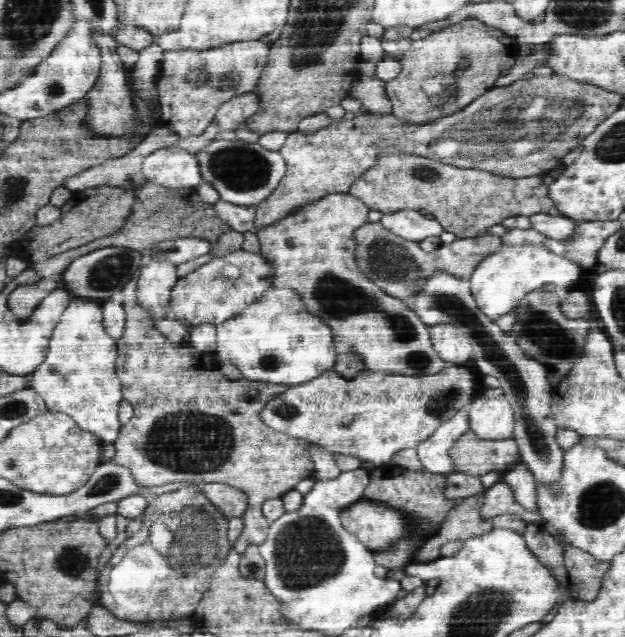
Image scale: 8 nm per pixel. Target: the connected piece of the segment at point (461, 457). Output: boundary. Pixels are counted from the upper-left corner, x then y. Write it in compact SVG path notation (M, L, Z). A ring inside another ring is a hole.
M471 430L453 445L449 454L455 462L455 471L471 476L480 476L489 473L489 471L497 471L499 475L504 475L509 468L522 461L517 442L513 437L497 440L480 439Z

